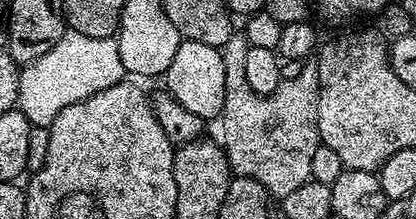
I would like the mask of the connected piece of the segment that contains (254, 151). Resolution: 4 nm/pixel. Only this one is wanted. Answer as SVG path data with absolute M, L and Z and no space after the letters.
M243 32L232 33L231 38L221 48L225 60L225 104L221 115L223 138L221 145L227 153L227 162L232 175L249 180L257 180L270 192L272 199L282 200L289 192L301 188L301 184L311 181L313 152L321 145L317 128L317 104L319 103L319 68L314 61L304 61L301 73L292 78L284 78L272 94L258 94L249 88L245 80L245 56L251 46Z

